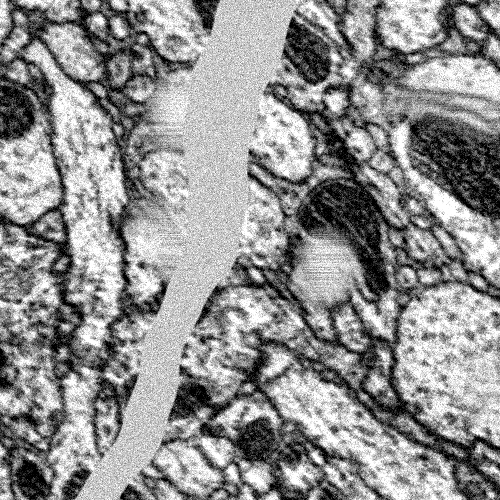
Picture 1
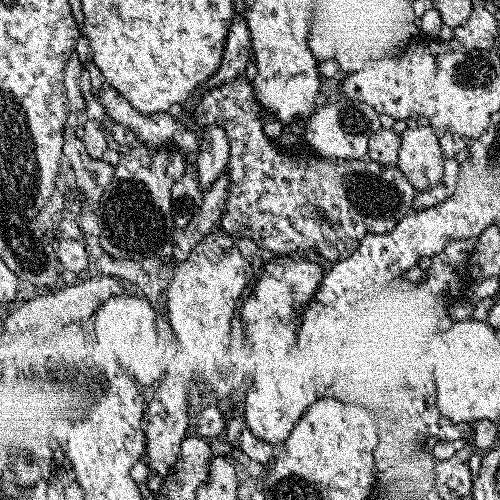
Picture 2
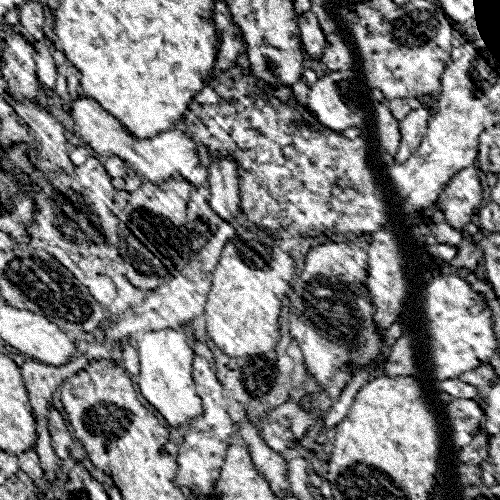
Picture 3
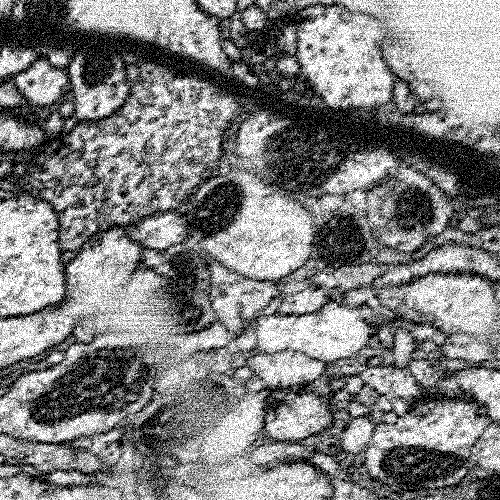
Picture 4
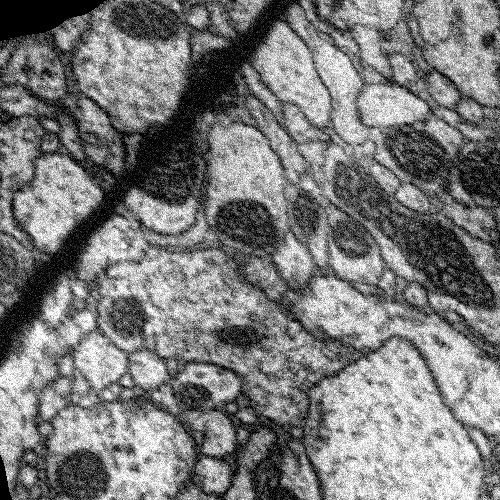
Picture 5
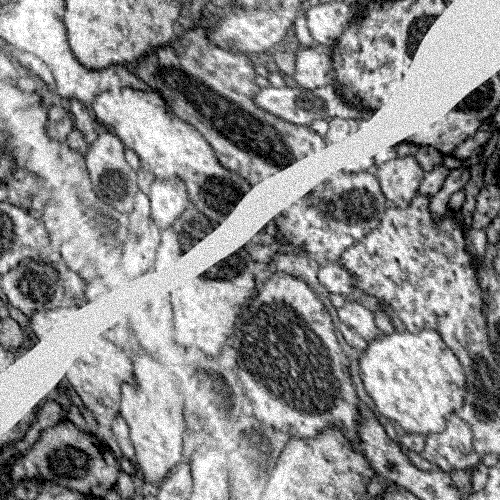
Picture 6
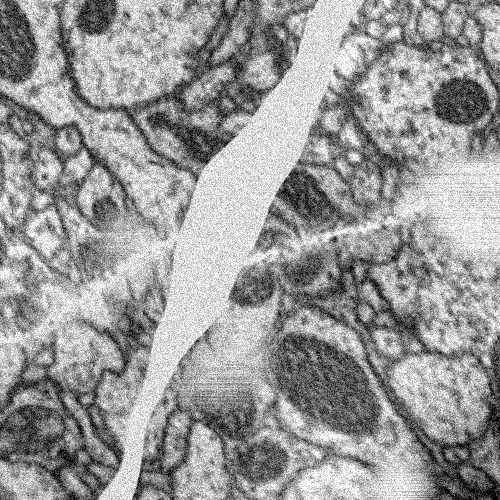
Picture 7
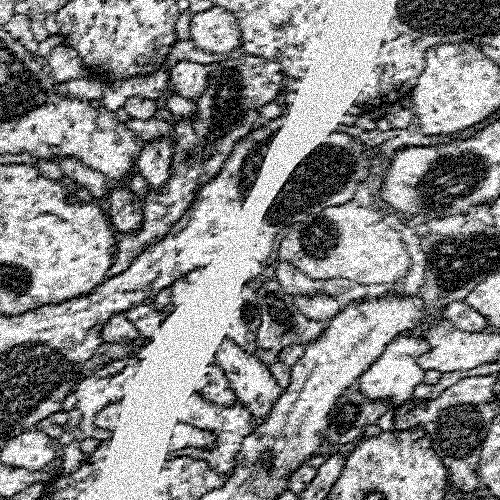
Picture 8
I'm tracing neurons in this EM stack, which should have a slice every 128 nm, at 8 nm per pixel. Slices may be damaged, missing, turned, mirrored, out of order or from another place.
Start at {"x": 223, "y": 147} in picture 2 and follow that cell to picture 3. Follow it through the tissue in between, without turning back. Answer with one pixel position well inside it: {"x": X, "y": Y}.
{"x": 223, "y": 176}

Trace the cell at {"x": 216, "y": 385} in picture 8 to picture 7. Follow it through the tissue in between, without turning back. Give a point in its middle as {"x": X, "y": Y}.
{"x": 48, "y": 172}

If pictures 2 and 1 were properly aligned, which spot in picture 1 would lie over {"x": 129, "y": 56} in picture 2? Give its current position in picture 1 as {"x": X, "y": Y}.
{"x": 459, "y": 321}

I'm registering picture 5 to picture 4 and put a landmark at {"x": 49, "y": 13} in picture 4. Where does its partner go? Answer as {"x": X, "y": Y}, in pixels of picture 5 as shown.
{"x": 85, "y": 476}

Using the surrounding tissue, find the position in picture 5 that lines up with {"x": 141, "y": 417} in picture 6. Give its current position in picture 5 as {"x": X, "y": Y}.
{"x": 304, "y": 68}

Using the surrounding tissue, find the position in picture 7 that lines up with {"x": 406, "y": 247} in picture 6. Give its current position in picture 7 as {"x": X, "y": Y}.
{"x": 440, "y": 262}

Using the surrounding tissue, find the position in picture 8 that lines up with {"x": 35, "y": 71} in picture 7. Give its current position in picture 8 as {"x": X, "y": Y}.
{"x": 57, "y": 348}

